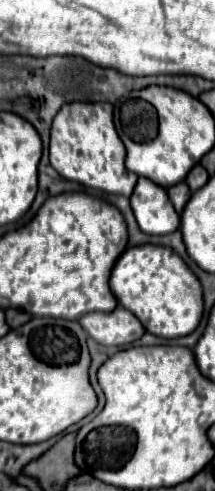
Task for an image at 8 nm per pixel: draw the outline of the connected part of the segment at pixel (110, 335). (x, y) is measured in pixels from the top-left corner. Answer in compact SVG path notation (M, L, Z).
M118 305L110 313L86 313L80 317L80 325L84 325L86 333L102 345L128 345L138 341L144 335L144 327L134 313Z

